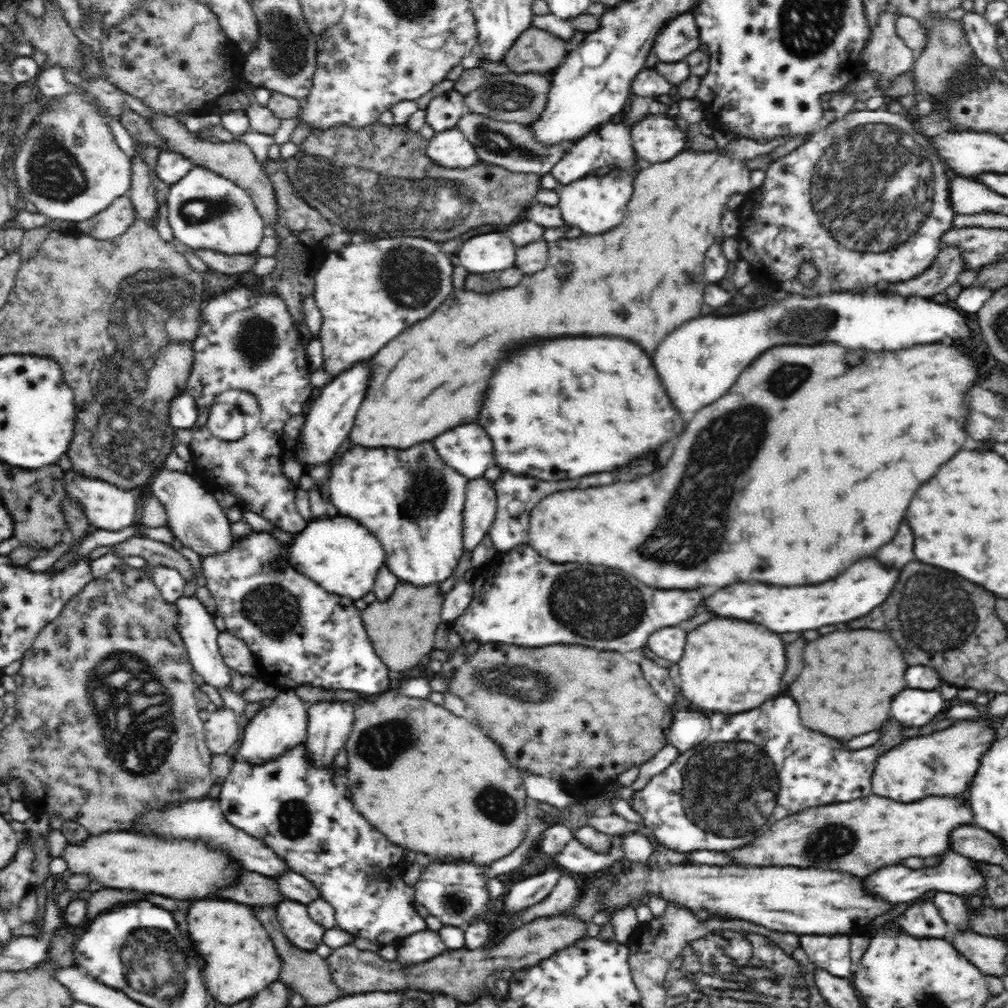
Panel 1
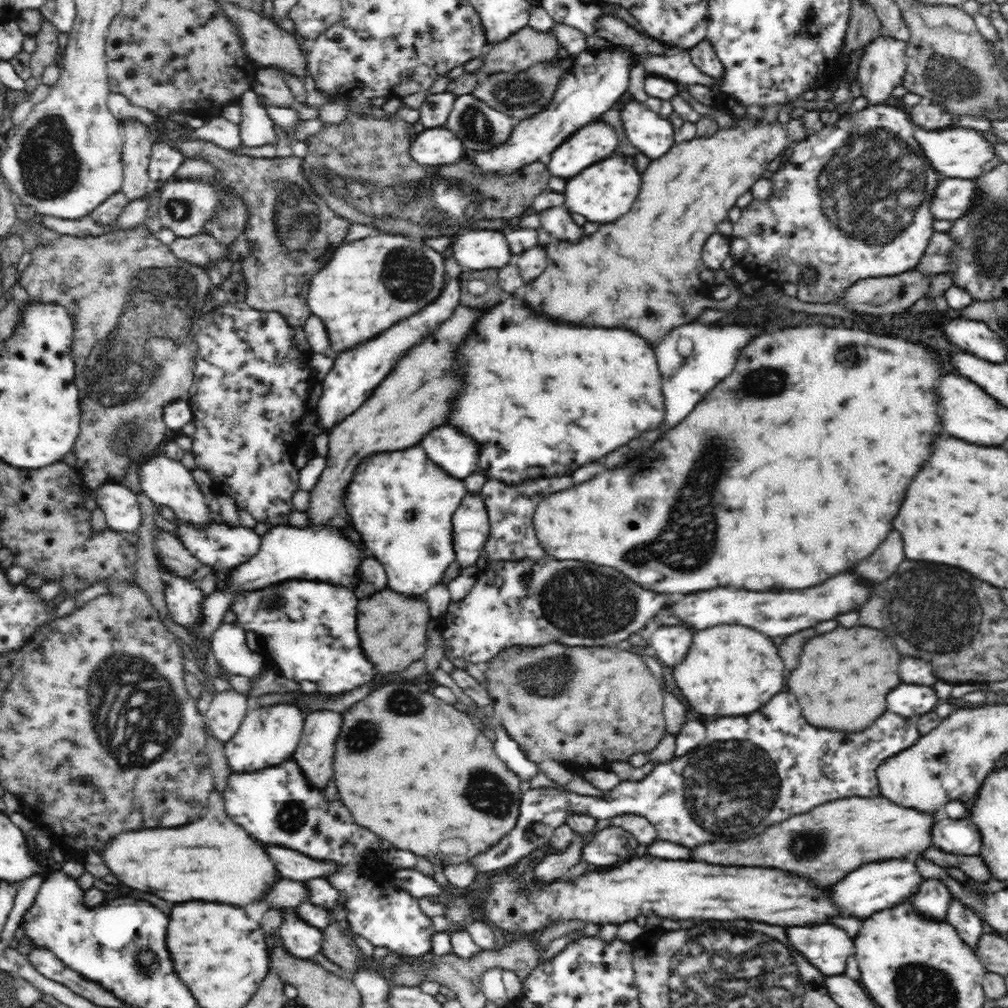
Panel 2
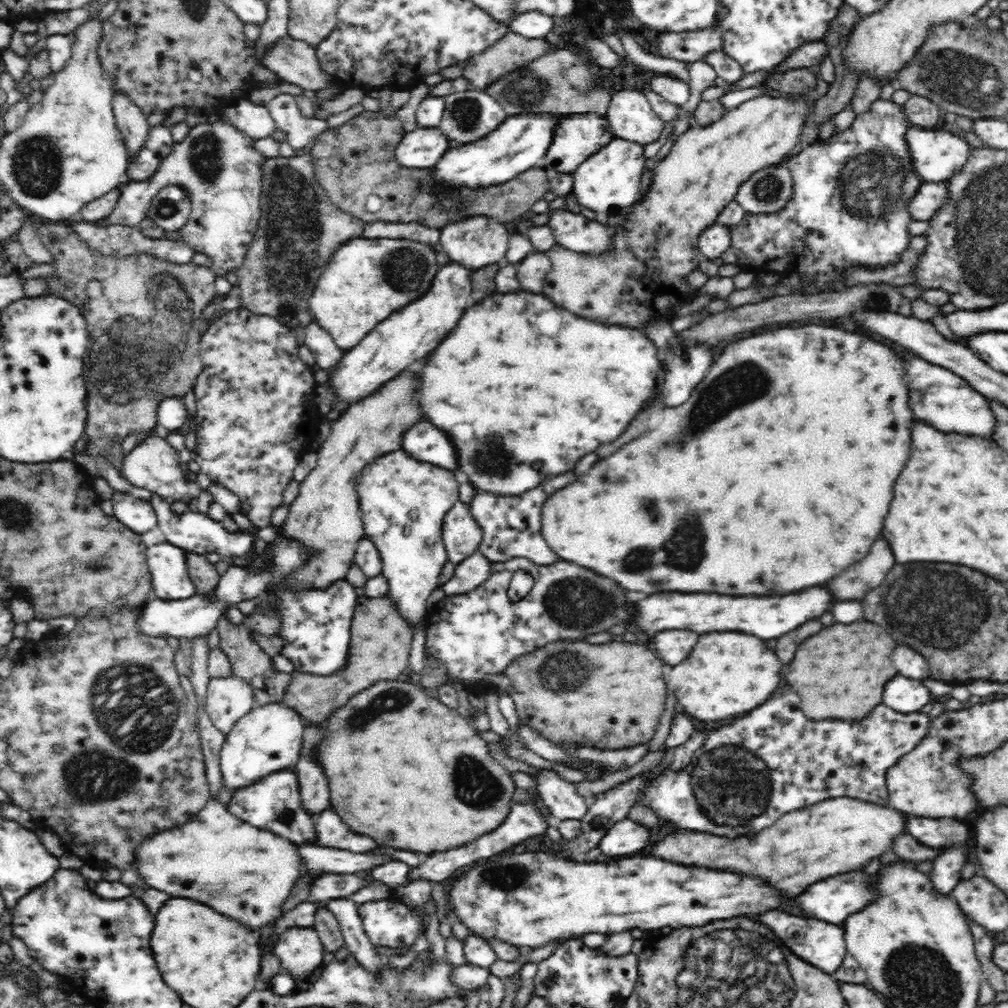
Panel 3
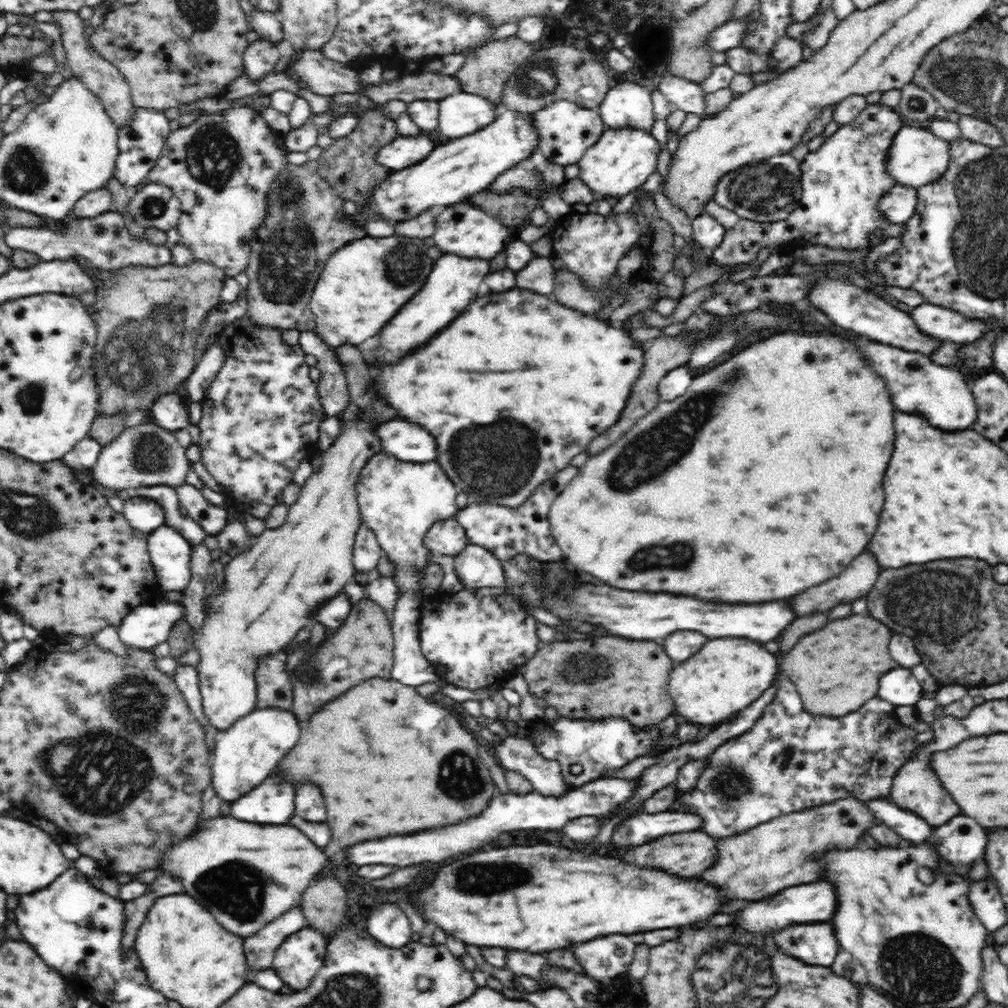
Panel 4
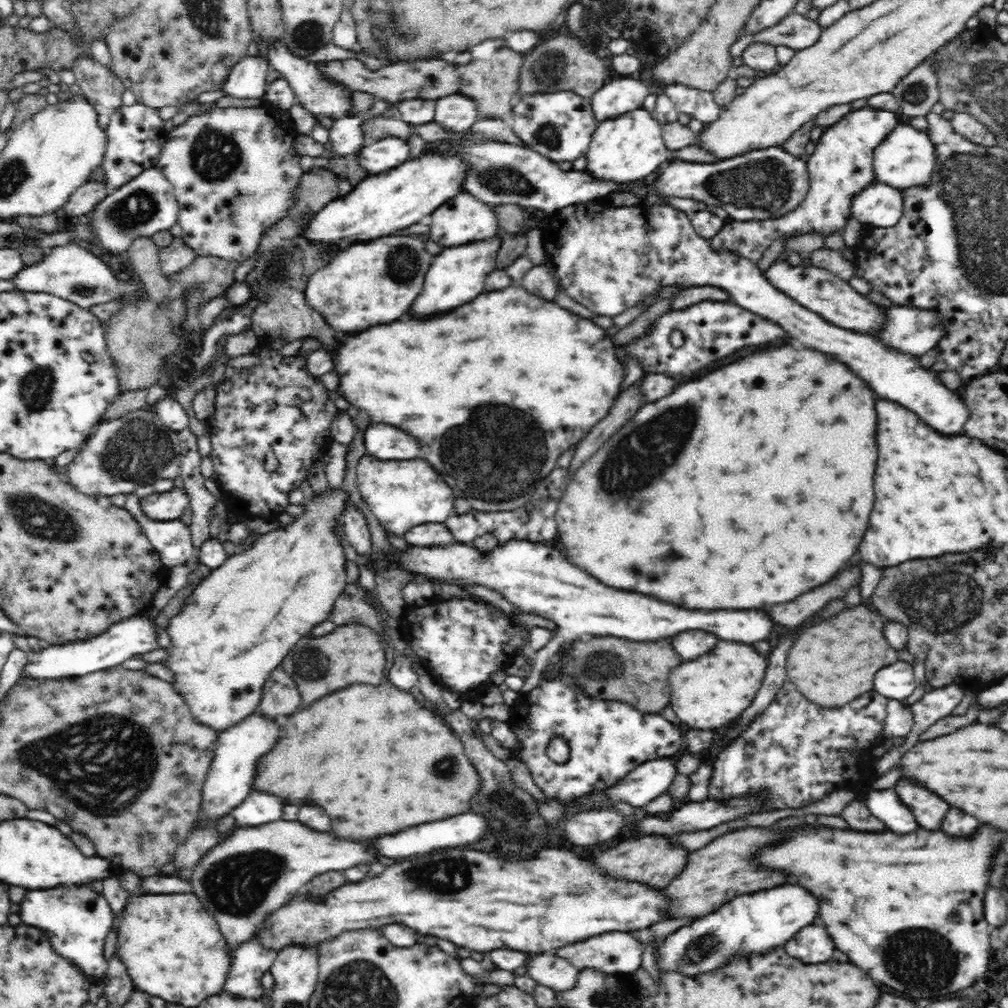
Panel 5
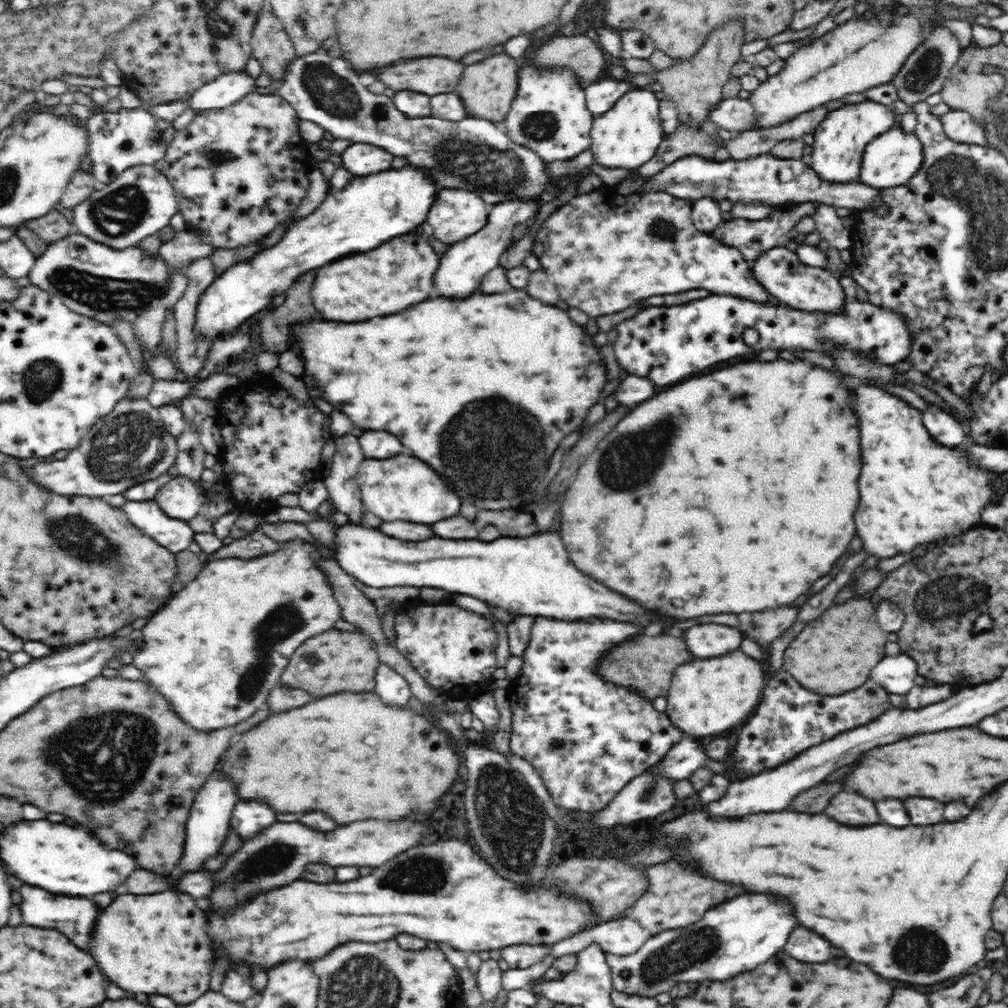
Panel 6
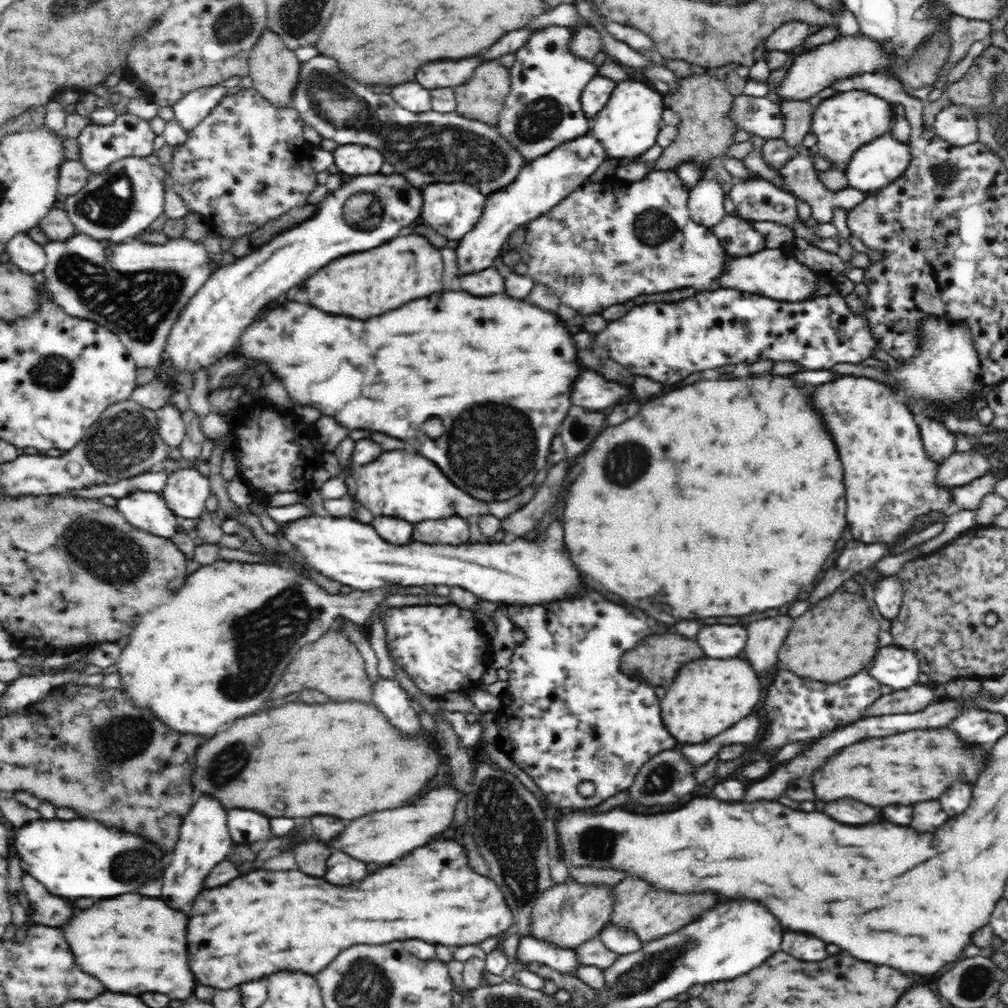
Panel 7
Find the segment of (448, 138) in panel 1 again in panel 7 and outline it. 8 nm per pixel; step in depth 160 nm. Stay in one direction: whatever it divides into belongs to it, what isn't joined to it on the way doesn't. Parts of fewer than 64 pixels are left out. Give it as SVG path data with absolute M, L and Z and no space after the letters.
M344 144L333 151L337 172L350 176L378 174L386 163L378 150L362 145Z

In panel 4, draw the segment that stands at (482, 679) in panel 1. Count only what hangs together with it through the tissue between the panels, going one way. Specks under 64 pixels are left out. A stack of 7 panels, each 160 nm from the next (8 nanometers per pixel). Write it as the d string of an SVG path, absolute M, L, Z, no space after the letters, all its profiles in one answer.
M614 635L600 636L602 638L592 640L540 643L536 654L520 668L530 696L535 700L543 699L542 707L547 713L569 715L572 719L627 719L636 729L649 729L667 716L675 715L675 704L668 688L672 660L664 654L664 648L656 642L628 642Z

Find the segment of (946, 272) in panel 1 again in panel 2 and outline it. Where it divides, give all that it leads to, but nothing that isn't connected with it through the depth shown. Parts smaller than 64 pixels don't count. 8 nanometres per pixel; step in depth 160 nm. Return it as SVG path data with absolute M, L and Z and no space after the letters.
M913 269L892 277L874 277L859 280L856 284L848 287L847 293L838 300L838 304L849 304L854 314L894 314L909 309L917 300L927 296L931 287L932 274L920 273Z

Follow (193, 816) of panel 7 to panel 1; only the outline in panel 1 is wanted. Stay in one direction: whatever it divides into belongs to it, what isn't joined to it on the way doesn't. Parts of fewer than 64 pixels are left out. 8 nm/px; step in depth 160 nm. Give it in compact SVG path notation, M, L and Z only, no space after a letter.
M294 690L280 692L247 722L244 727L242 746L237 753L237 758L255 764L264 764L278 758L280 754L305 745L307 742L308 728L308 703L296 695Z

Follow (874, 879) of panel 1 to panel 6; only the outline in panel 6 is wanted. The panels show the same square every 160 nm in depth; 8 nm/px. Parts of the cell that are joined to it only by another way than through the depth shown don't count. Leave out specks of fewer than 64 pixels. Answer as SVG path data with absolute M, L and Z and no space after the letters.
M768 894L732 898L707 910L698 922L652 935L632 954L616 956L605 953L611 968L613 989L654 998L660 992L668 992L678 982L698 983L736 977L736 974L763 965L780 952L786 938L796 928L794 920L788 904L768 898Z

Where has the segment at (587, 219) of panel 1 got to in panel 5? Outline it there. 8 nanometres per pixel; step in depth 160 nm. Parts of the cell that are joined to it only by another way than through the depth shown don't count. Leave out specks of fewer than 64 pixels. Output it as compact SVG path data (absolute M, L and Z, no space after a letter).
M642 107L615 119L600 122L592 136L592 142L586 154L586 172L597 179L612 181L616 184L630 184L642 181L646 176L658 170L664 163L673 161L692 162L697 164L716 163L717 158L696 145L686 146L680 150L669 150L663 140L662 124L654 120L653 114L642 110Z

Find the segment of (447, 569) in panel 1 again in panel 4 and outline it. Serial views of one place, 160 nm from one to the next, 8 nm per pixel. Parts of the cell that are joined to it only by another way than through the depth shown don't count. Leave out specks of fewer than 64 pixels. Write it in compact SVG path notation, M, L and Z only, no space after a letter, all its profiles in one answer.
M380 451L362 467L355 486L363 524L376 535L380 548L394 563L393 580L398 585L398 601L391 619L394 634L392 679L406 686L433 682L444 688L448 682L437 674L420 650L418 624L420 612L429 605L429 593L422 582L423 570L432 563L433 554L425 547L424 537L435 522L457 513L456 490L440 464L400 464L396 460Z

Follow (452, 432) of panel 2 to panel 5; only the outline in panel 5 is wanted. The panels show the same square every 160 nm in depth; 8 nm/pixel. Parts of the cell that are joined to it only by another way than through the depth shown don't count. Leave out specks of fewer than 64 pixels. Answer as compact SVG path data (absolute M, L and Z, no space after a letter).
M370 426L366 430L366 454L387 461L408 460L420 458L420 446L404 434L404 430L394 426Z

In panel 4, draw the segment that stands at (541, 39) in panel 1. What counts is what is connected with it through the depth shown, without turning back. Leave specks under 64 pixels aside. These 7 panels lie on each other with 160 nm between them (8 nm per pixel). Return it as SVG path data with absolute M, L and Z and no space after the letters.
M518 35L508 36L508 38L502 38L502 40L496 40L496 42L490 42L490 44L486 44L486 46L482 46L482 48L476 48L476 50L472 50L468 56L466 56L466 62L462 65L462 67L457 71L456 77L460 82L462 82L461 90L467 92L468 94L477 94L482 98L487 98L496 106L500 106L498 104L498 100L500 100L500 94L503 93L504 84L508 80L510 72L520 65L523 65L527 58L530 58L532 54L534 54L534 48L532 48L533 43L524 42L521 38L518 38Z

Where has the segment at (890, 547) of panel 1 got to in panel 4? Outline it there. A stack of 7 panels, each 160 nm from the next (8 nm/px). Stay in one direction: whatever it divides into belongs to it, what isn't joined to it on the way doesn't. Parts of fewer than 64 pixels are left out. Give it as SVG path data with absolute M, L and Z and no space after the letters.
M864 552L858 558L854 558L852 564L846 566L840 576L820 586L808 588L806 592L794 596L790 602L798 616L810 612L824 612L832 606L854 602L856 598L867 596L881 570L883 568L878 564L877 558L872 558L872 554Z

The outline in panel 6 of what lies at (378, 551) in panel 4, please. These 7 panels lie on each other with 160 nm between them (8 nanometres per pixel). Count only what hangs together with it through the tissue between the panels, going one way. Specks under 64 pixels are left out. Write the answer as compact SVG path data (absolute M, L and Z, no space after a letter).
M346 433L340 435L335 441L335 455L333 458L333 463L331 470L326 480L323 480L327 486L329 492L329 498L334 504L339 512L344 513L347 516L347 521L342 525L362 525L362 515L366 511L364 503L361 499L361 492L356 480L356 475L360 462L364 460L363 450L358 444L359 440L356 436L352 436L352 433Z

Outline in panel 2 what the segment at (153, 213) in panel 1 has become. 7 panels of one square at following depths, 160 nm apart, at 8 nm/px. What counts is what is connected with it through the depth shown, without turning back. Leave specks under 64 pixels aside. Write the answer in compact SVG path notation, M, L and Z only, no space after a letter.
M128 119L122 122L124 143L123 143L123 184L121 193L126 196L129 202L144 199L152 190L153 183L148 174L149 160L152 146L155 144L151 132L146 125L138 120Z

